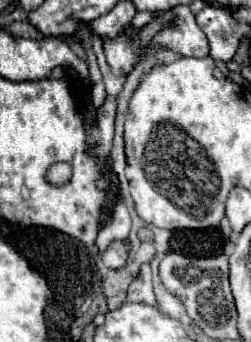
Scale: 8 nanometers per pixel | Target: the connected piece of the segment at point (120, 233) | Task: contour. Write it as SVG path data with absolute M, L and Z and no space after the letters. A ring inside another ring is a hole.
M120 198L116 202L116 208L114 208L114 214L112 214L112 220L100 230L98 234L98 240L96 240L96 246L100 250L100 254L104 254L108 250L108 246L116 240L126 240L128 234L130 234L130 214L128 214L128 208L124 204L124 200Z

